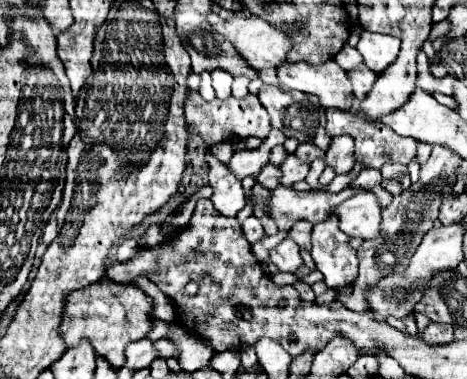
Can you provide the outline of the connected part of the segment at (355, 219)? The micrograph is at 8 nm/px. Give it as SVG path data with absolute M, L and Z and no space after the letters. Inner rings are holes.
M359 193L351 199L343 201L335 215L339 217L339 225L349 237L359 239L377 239L383 237L381 227L381 205L373 193Z

